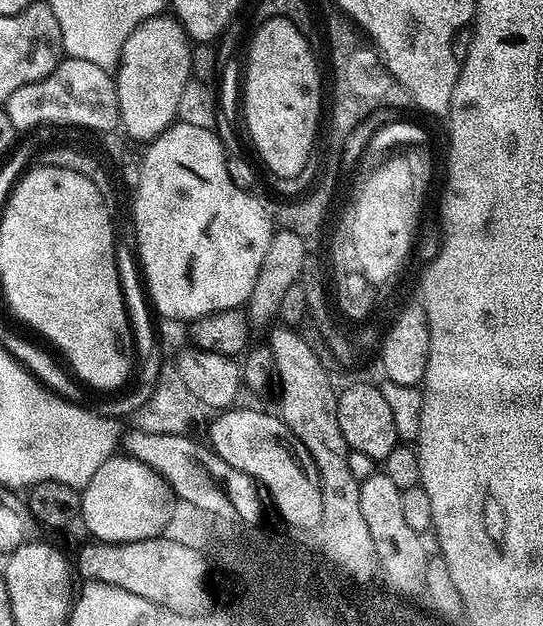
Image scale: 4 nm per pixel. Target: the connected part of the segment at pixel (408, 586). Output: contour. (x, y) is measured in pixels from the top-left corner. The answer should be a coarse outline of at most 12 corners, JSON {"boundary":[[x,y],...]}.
{"boundary":[[385,473],[360,482],[376,560],[403,596],[426,590],[432,555]]}

